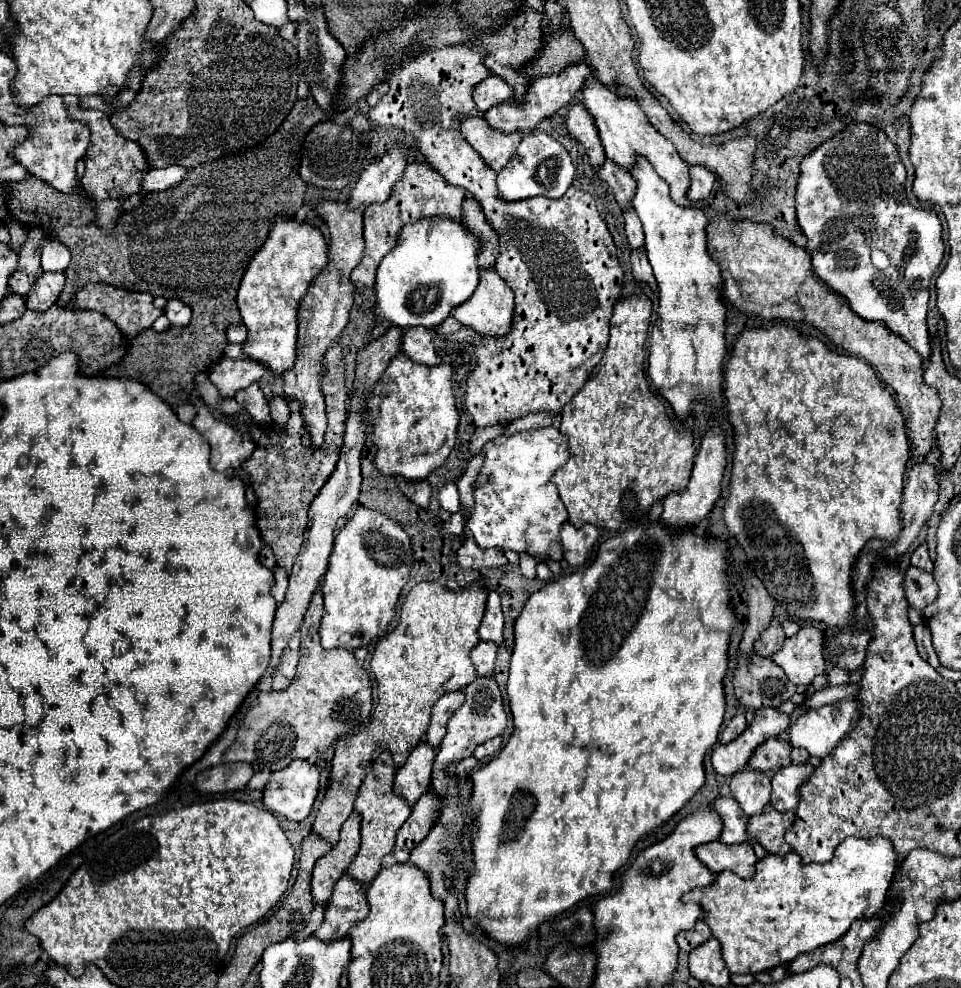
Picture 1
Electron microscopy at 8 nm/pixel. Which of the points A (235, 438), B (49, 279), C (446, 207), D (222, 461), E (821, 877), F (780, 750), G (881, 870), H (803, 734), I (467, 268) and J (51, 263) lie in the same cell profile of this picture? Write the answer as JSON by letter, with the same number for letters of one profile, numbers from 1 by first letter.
{"A":1,"B":2,"C":3,"D":1,"E":4,"F":5,"G":4,"H":6,"I":7,"J":8}

